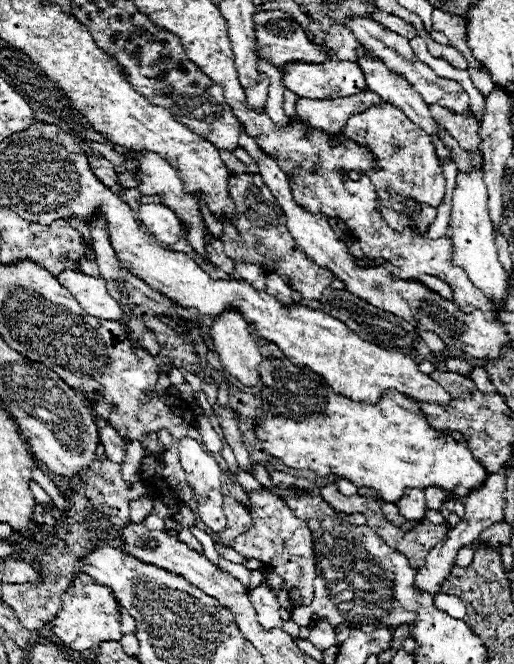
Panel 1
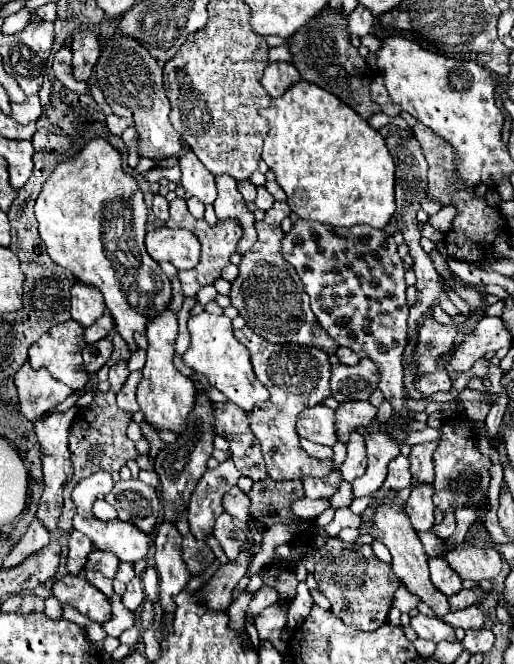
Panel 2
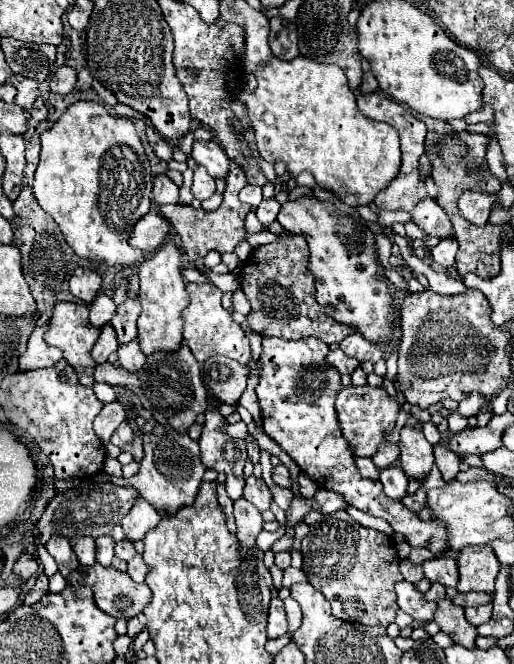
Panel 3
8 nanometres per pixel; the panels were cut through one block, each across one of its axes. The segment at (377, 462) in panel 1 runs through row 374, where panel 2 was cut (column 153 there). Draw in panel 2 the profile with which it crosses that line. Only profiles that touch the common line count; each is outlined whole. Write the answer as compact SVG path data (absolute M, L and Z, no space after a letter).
M104 138L90 140L72 160L60 162L58 168L50 174L50 178L42 186L34 210L38 218L40 238L44 240L50 258L58 266L70 270L76 280L84 282L86 286L94 286L102 292L104 304L110 316L114 318L118 334L124 338L130 352L138 350L134 332L144 334L146 324L168 308L172 300L172 286L168 276L160 270L156 260L152 260L144 248L146 214L148 214L146 204L138 188L138 182L122 170L120 154Z

